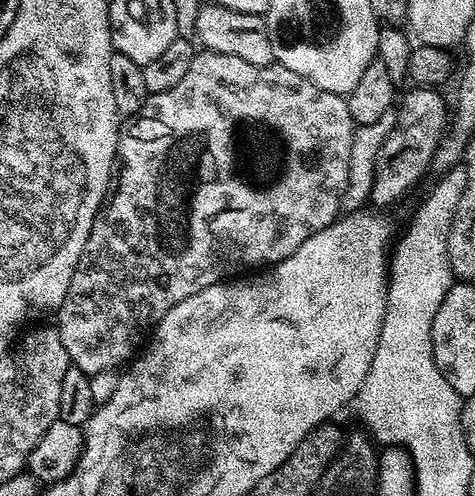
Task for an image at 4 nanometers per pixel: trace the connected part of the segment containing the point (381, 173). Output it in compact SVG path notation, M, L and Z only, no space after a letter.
M412 86L409 89L405 96L403 93L399 97L394 130L386 134L386 142L382 142L382 150L378 150L376 155L376 173L370 199L373 205L398 203L432 168L434 154L446 135L450 122L449 103L447 106L435 87Z

